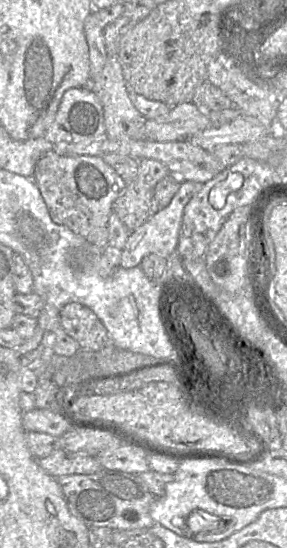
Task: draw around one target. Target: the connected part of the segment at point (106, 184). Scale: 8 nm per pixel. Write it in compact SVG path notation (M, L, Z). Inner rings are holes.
M56 149L45 152L36 162L33 181L39 188L51 219L84 238L94 250L108 245L108 220L113 202L127 183L96 155L68 155Z

